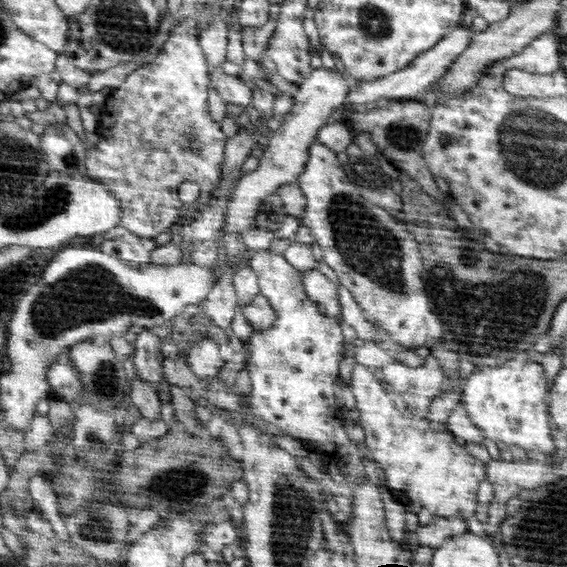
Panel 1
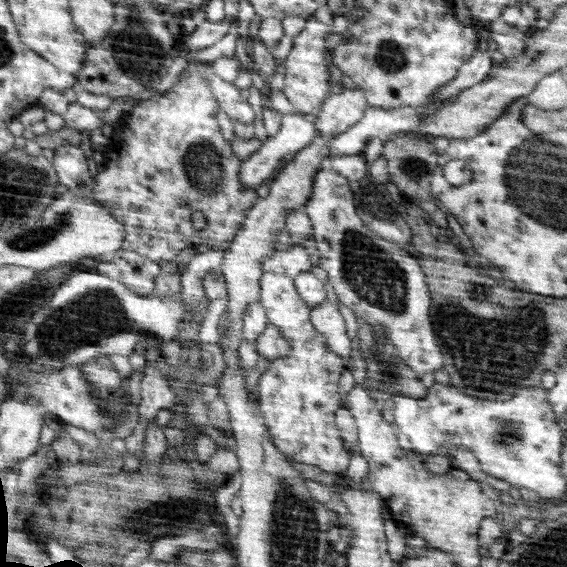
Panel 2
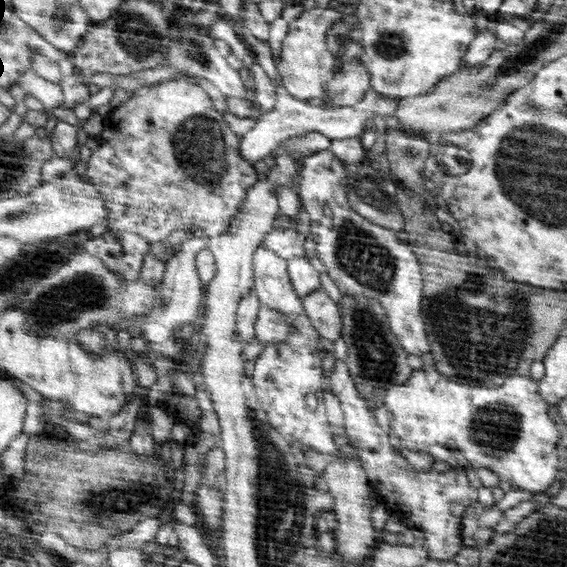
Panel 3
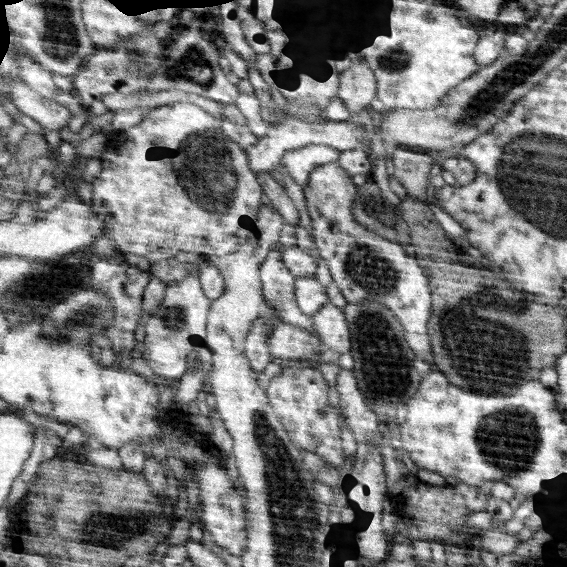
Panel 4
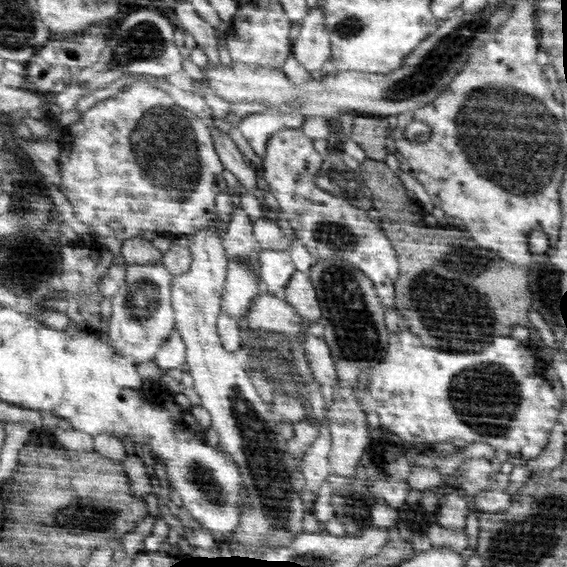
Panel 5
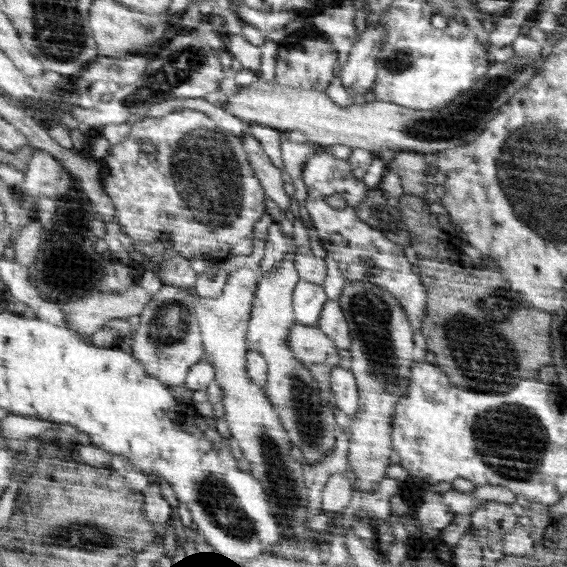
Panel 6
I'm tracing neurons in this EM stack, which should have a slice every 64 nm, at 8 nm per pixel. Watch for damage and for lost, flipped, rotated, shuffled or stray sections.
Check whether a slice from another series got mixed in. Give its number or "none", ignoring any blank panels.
none

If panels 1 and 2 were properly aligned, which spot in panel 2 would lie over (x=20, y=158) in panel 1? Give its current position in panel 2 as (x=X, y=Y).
(x=31, y=180)

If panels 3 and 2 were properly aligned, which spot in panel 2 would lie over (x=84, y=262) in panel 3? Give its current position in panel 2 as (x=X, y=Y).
(x=92, y=284)

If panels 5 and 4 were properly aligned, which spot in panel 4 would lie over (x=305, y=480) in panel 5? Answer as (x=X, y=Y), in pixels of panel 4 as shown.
(x=324, y=511)

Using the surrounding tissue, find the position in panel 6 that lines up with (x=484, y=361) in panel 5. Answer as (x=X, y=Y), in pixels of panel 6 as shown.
(x=510, y=403)

